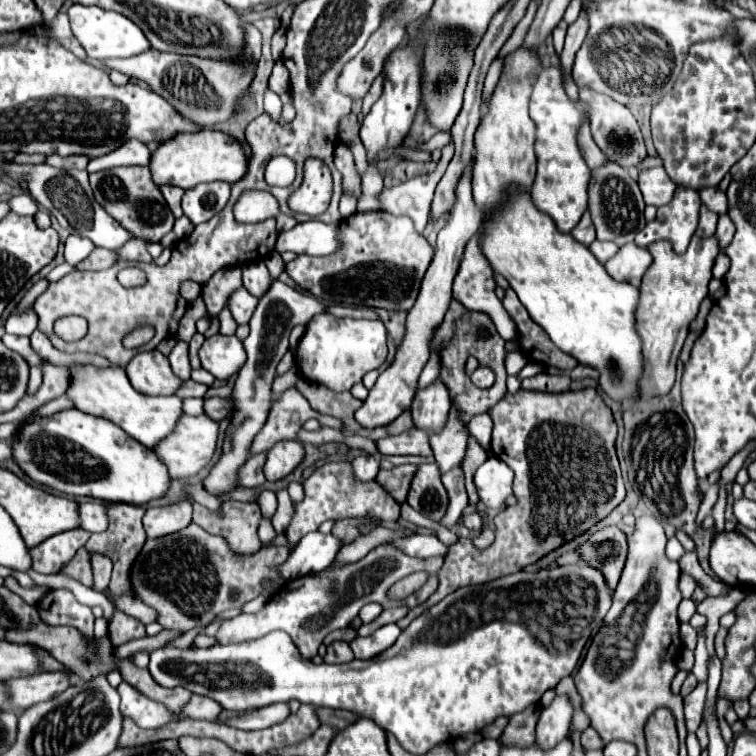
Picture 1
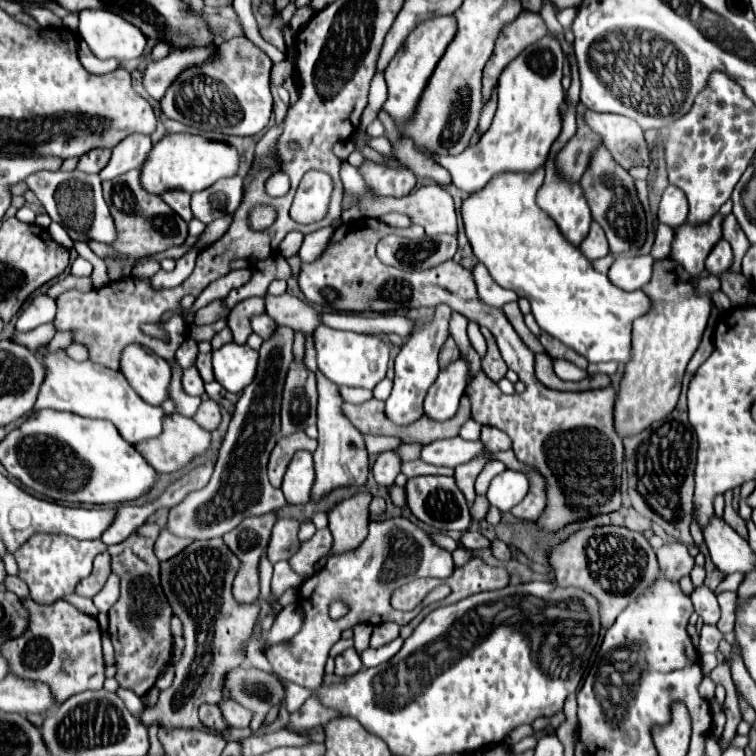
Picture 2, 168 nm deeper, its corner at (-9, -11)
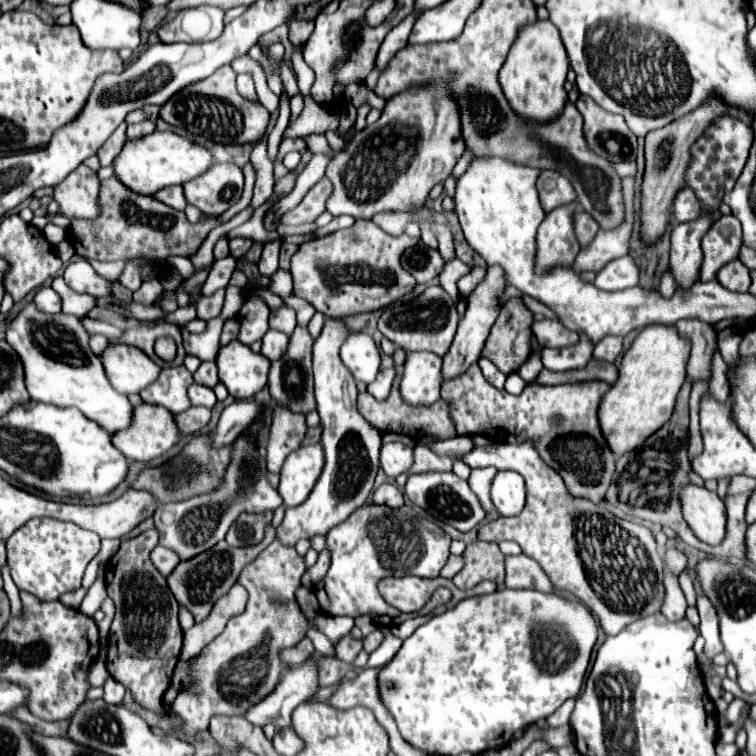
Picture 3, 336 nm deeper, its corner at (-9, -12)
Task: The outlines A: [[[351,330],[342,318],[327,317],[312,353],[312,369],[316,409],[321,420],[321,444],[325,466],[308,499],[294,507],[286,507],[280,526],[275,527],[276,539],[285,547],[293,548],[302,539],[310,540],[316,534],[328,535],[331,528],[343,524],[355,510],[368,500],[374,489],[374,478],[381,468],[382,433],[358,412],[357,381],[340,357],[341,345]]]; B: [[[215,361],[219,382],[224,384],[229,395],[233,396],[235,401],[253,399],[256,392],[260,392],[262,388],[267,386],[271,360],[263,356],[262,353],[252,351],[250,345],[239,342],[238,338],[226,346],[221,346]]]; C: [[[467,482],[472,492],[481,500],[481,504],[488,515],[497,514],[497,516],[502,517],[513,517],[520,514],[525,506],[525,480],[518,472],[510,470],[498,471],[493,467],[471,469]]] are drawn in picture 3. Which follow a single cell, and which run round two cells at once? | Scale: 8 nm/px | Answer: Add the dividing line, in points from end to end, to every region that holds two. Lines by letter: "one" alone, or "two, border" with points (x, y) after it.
A: one
B: one
C: two, border (499, 471), (492, 478), (489, 492), (490, 501), (497, 513)

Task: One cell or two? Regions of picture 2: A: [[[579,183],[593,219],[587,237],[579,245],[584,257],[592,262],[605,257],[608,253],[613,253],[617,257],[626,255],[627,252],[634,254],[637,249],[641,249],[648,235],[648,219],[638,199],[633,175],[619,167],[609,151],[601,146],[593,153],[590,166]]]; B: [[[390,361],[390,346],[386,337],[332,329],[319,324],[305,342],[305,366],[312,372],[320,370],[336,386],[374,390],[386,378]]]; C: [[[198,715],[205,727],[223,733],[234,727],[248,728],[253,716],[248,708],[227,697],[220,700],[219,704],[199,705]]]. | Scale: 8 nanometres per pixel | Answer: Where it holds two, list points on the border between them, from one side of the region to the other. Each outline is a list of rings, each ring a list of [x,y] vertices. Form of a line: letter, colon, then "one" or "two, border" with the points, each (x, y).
A: two, border (593, 222), (605, 234), (611, 252)
B: two, border (313, 336), (312, 343), (315, 350), (317, 369)
C: two, border (219, 704), (218, 708), (228, 729)

